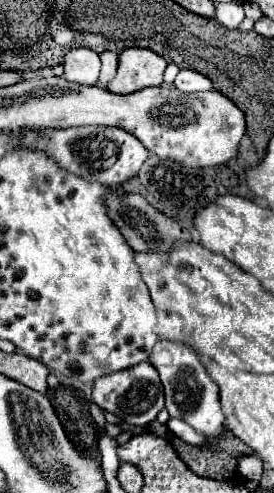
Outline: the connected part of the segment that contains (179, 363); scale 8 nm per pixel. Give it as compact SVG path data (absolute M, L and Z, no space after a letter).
M159 340L151 350L149 362L159 372L159 378L161 378L163 390L165 390L165 406L169 410L169 416L185 420L187 424L191 424L197 432L201 432L205 436L221 434L225 416L223 416L223 410L219 404L217 384L209 378L201 358L197 358L197 354L193 354L193 348L185 346L183 342Z

